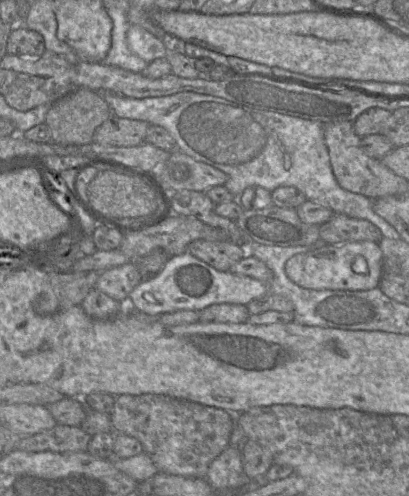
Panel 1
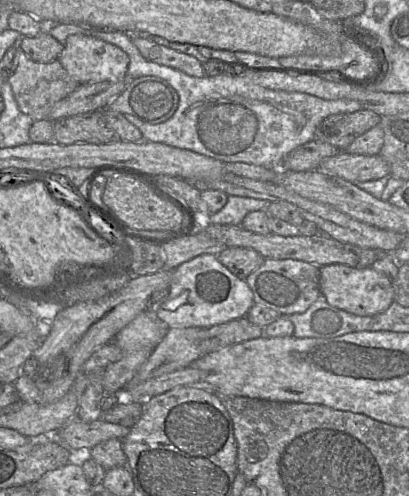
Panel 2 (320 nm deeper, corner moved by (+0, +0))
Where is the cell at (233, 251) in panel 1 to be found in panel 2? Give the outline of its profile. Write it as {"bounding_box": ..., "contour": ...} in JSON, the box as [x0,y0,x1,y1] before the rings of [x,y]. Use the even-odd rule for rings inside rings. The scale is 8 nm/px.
{"bounding_box":[217,247,264,280],"contour":[[[227,247],[217,255],[217,258],[232,274],[243,280],[264,260],[258,251],[243,247]]]}

